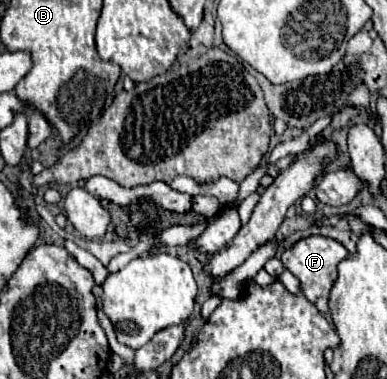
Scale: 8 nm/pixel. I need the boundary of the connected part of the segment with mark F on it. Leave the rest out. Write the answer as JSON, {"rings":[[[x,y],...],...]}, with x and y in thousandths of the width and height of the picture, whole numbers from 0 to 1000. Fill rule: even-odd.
{"rings":[[[791,623],[744,660],[734,660],[724,686],[775,739],[780,776],[796,786],[796,797],[806,797],[822,813],[822,823],[837,828],[848,823],[848,786],[853,786],[853,760],[868,739],[868,702],[879,686],[889,686],[889,675],[899,675],[899,660],[873,633],[842,623]]]}

